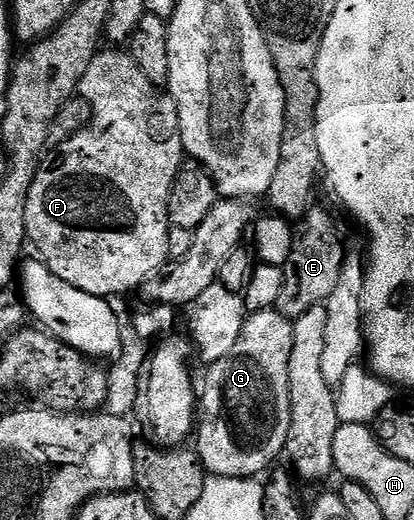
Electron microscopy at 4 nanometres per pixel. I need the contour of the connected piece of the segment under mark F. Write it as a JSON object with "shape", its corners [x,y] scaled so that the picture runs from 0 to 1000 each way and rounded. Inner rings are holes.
{"shape":[[[249,92],[239,96],[210,123],[210,138],[200,146],[191,167],[193,187],[210,192],[210,200],[225,212],[213,238],[186,258],[176,258],[157,273],[135,275],[138,288],[121,287],[97,306],[89,335],[70,363],[70,375],[60,387],[60,448],[75,473],[92,481],[97,494],[111,512],[143,531],[171,554],[191,554],[191,562],[210,562],[232,573],[271,575],[271,565],[302,565],[309,558],[329,560],[341,544],[353,542],[386,512],[411,502],[403,477],[403,454],[408,452],[408,410],[403,408],[403,385],[413,369],[413,354],[428,337],[428,325],[442,310],[442,283],[437,277],[437,248],[432,246],[432,215],[428,202],[391,167],[365,162],[345,138],[336,138],[336,123],[314,110],[309,98],[292,92]]]}

